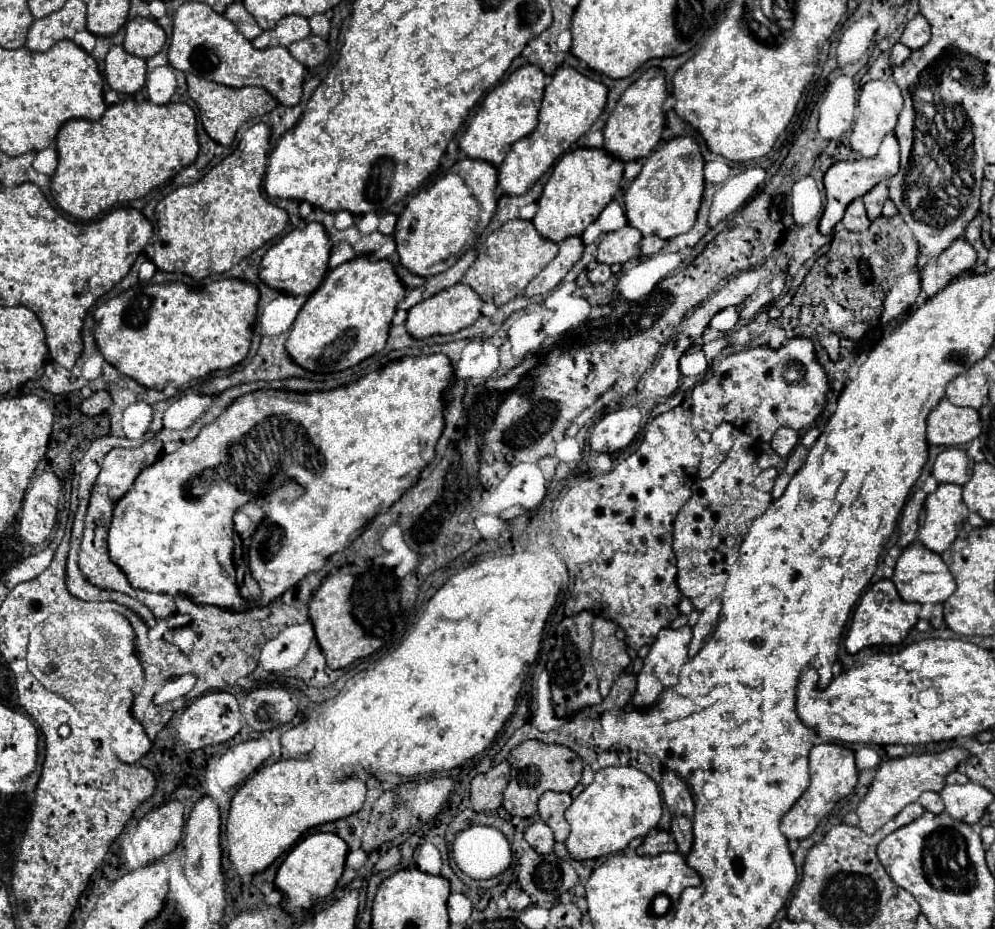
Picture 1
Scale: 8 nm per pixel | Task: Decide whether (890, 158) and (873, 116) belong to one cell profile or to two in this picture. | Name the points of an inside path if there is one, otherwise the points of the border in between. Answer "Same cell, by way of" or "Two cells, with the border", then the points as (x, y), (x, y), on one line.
Two cells, with the border (858, 157), (874, 157), (884, 137), (894, 132)

